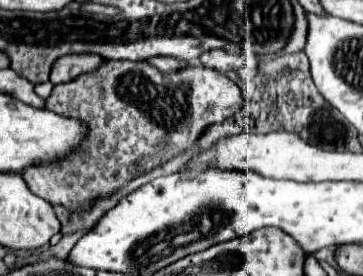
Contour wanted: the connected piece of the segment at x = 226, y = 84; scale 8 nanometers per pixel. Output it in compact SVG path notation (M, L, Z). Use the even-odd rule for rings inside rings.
M106 62L92 74L82 74L72 82L56 84L50 98L46 100L46 108L62 116L80 118L88 124L88 138L82 148L62 164L32 166L22 174L22 178L36 196L44 198L52 206L64 206L70 212L88 210L98 200L112 196L134 178L192 148L208 126L222 124L224 120L244 110L246 104L248 100L236 82L232 82L222 72L204 68L200 64L190 70L180 70L178 74L162 74L146 62Z

